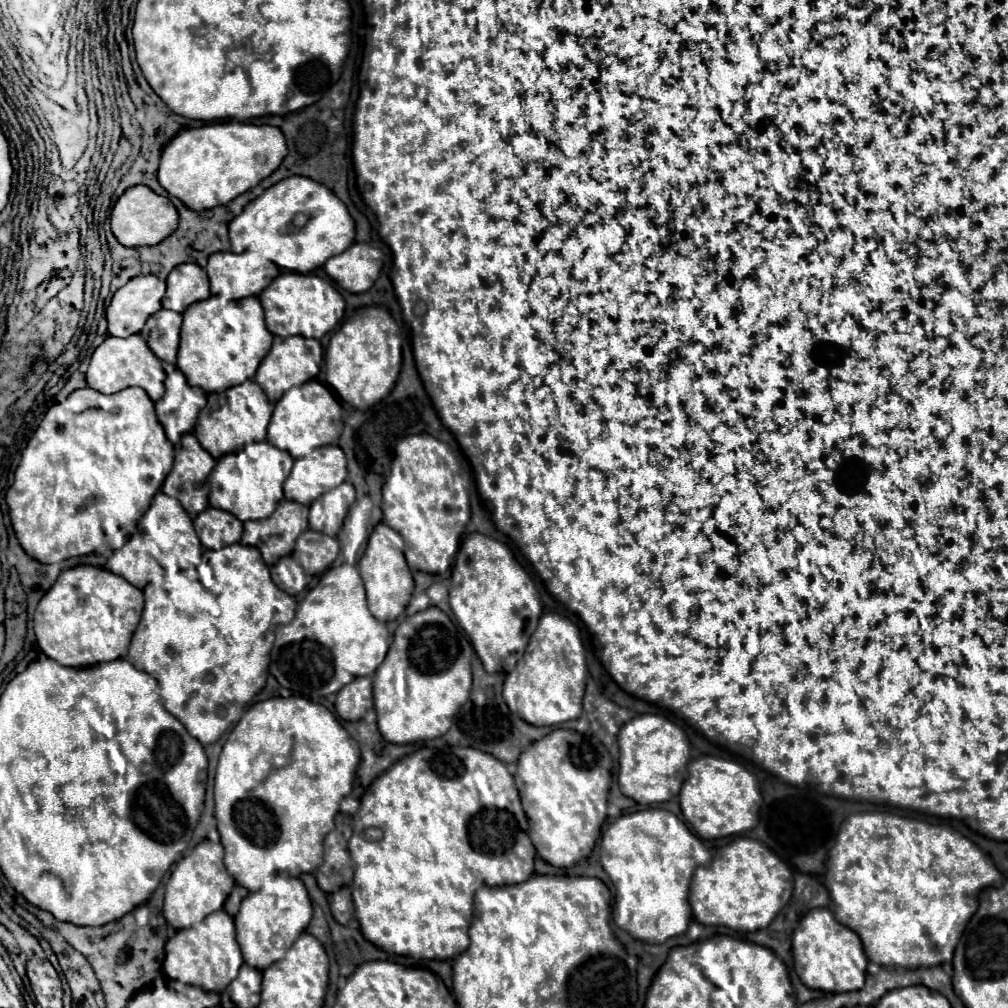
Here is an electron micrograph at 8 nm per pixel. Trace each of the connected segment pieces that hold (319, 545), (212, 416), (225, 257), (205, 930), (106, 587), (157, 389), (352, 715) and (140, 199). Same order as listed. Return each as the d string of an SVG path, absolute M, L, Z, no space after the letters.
M305 530L295 546L293 558L303 566L307 574L321 574L325 572L339 554L337 538L325 536L323 532Z
M247 380L239 386L227 388L221 394L209 394L207 406L201 410L193 434L213 458L221 458L229 452L239 452L249 442L265 440L271 414L273 414L273 402L269 402L269 398L265 396L265 392L257 382Z
M215 252L213 256L209 256L207 274L211 282L211 294L223 296L227 300L241 300L247 296L259 296L271 284L271 280L279 274L279 268L271 260L265 260L251 252L243 252L243 254Z
M217 910L209 914L199 926L179 930L165 946L165 974L173 980L179 980L189 986L205 988L211 992L223 992L243 964L241 950L235 940L234 918L225 910Z
M105 565L69 568L37 604L33 616L37 644L55 662L75 668L125 658L143 607L143 588L135 588Z
M133 334L129 338L107 336L93 352L93 358L87 370L87 384L89 388L101 394L115 394L127 386L139 386L149 394L153 402L157 402L165 394L165 386L163 386L165 370L161 366L163 366L161 360L157 360L157 356L149 352L149 346L139 334Z
M371 676L357 678L337 692L335 710L343 720L361 720L369 708L373 708Z
M143 184L127 188L111 210L111 230L123 246L141 248L159 244L161 240L165 240L165 236L173 234L175 228L177 228L177 210L171 204L171 200L155 194L149 186Z

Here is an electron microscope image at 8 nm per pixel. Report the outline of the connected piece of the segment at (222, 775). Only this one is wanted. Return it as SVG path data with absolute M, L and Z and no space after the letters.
M301 696L269 698L251 704L231 730L215 776L215 818L231 878L255 892L265 876L301 876L323 864L323 840L333 830L339 802L351 792L359 762L359 744L323 706Z

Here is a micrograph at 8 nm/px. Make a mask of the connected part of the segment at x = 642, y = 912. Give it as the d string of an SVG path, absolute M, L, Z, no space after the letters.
M649 808L609 824L601 838L601 864L615 886L615 924L635 940L661 944L687 930L691 922L689 884L697 866L711 864L711 854L675 814Z

